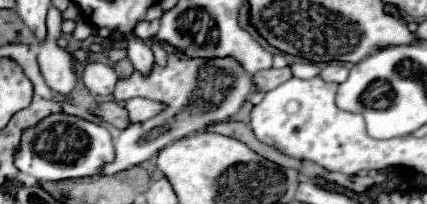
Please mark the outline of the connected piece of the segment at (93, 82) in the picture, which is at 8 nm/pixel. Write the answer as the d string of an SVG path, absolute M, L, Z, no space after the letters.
M89 62L85 66L85 74L83 74L83 82L85 86L93 92L93 94L99 94L99 96L109 96L113 94L115 86L117 86L117 74L113 70L113 66L109 64L95 64L95 62Z

